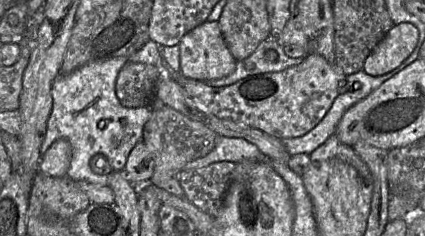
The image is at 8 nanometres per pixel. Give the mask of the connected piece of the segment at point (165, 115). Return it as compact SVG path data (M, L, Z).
M155 99L152 114L144 125L143 140L153 151L155 168L150 182L179 198L186 198L178 179L185 164L207 155L215 147L219 135L202 122L173 109Z

